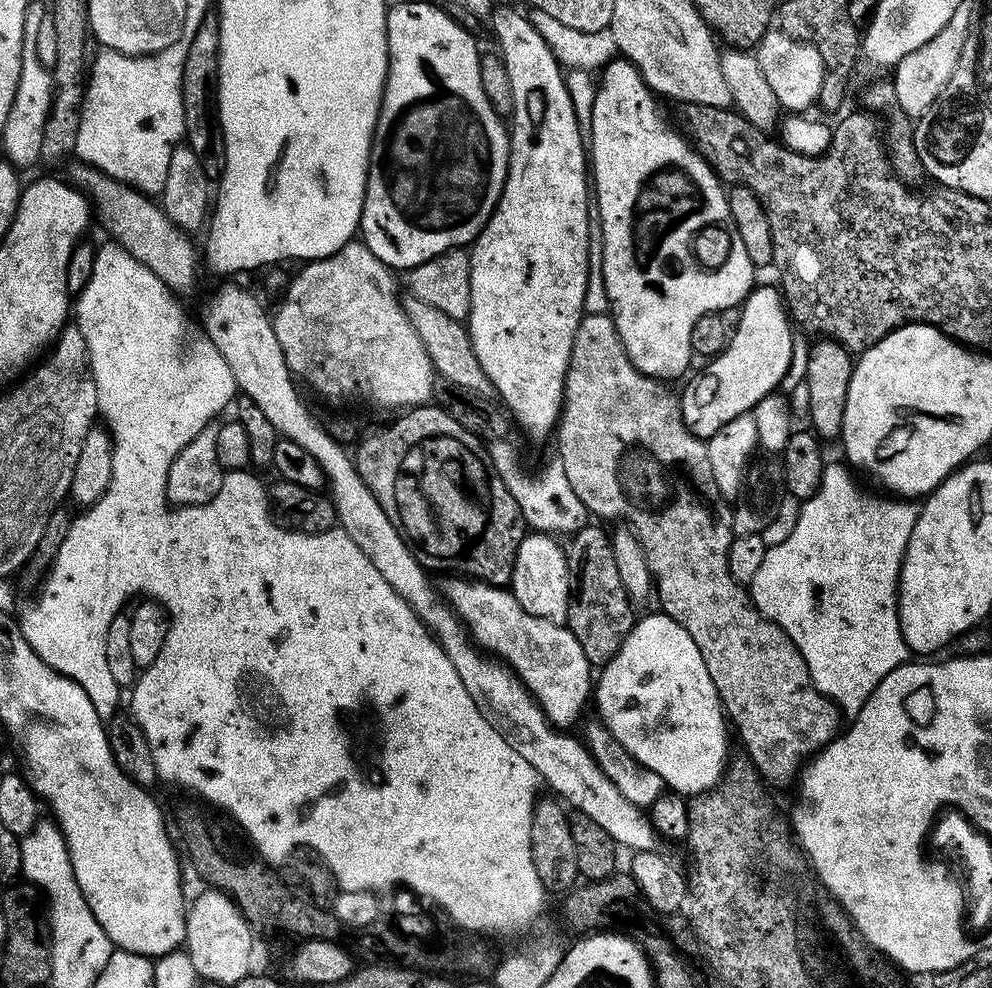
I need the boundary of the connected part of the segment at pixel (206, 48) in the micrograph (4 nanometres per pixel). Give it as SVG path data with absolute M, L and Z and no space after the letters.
M210 10L198 22L194 42L186 50L186 66L182 66L182 98L184 99L184 135L186 144L194 154L198 154L198 163L206 170L209 181L219 181L226 166L226 146L224 131L220 129L218 104L214 99L220 75L220 18Z

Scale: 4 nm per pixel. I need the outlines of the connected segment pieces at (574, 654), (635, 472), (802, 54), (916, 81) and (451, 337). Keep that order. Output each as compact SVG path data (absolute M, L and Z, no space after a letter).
M448 578L444 584L444 592L442 588L442 596L449 608L460 617L461 621L466 625L473 641L481 649L487 650L493 657L499 658L503 663L507 664L509 668L515 672L516 677L528 687L528 692L540 703L541 708L544 709L546 718L552 724L556 725L561 730L571 729L571 724L575 722L580 716L580 711L584 708L584 703L589 703L590 693L594 688L594 665L586 658L586 654L582 654L582 646L578 646L578 638L574 638L574 634L565 625L555 624L546 618L538 618L534 614L530 614L526 610L522 610L522 606L518 606L518 602L513 598L511 591L507 587L497 586L495 584L483 584L480 580L473 580L471 578Z
M586 314L580 319L580 325L578 326L578 330L574 334L574 346L572 347L572 353L570 354L570 366L566 370L566 382L564 383L564 405L562 406L562 410L560 411L560 422L556 425L554 429L554 441L556 440L556 450L554 450L555 455L560 457L562 463L566 470L566 475L570 480L571 489L578 494L578 497L582 500L583 505L585 506L588 513L590 513L593 517L599 518L601 521L604 520L620 520L616 521L619 522L621 525L627 526L631 528L632 533L638 538L638 542L641 546L644 547L644 557L646 558L646 562L648 563L648 569L652 572L652 578L654 581L654 592L655 595L658 597L660 596L660 604L662 607L663 615L669 616L674 622L678 622L678 626L682 626L686 630L686 634L690 634L690 638L694 638L694 646L698 646L698 654L702 654L702 662L706 662L706 670L710 674L710 678L714 682L714 686L716 687L716 692L720 696L720 705L724 708L724 715L730 721L731 727L734 729L735 735L736 732L740 735L740 740L744 743L744 748L748 751L748 756L752 759L751 767L755 769L757 773L765 781L771 782L773 780L776 784L784 784L787 782L788 779L795 777L797 773L801 771L802 765L805 763L806 758L811 757L813 754L820 751L821 748L825 748L827 744L832 743L833 740L836 739L838 733L841 731L842 723L840 724L840 720L842 721L842 713L839 708L836 707L835 704L832 703L828 697L823 696L821 692L816 689L814 686L814 682L810 678L810 670L806 666L806 662L802 658L802 654L798 650L798 646L794 646L794 642L790 637L780 629L775 622L772 620L768 620L765 616L763 616L760 611L756 608L756 605L752 603L752 597L746 591L745 585L738 583L737 580L730 574L730 566L728 565L728 551L730 550L730 546L732 545L734 535L732 533L732 513L733 509L730 507L729 501L720 493L718 490L718 482L714 482L714 473L710 471L710 454L708 453L708 445L705 443L703 439L695 437L694 434L690 432L686 428L686 424L682 418L682 410L680 409L680 402L677 396L677 393L672 393L667 383L661 382L656 380L653 376L647 376L646 374L642 374L639 372L636 367L634 366L634 362L630 362L630 358L626 354L626 350L622 346L622 338L618 334L618 330L616 329L616 324L613 322L611 315L608 314Z
M769 30L760 43L755 45L754 55L758 66L762 66L762 74L766 74L766 82L770 82L770 90L774 90L774 98L778 98L781 109L792 114L804 114L811 104L815 105L819 101L826 73L822 54L818 54L812 44L790 38L790 34L779 30Z
M965 2L962 6L958 6L950 22L946 22L946 26L942 26L942 30L938 30L938 34L934 34L934 38L926 42L926 46L918 46L918 50L906 54L906 58L902 58L894 65L896 104L908 117L918 118L926 110L930 110L938 94L942 94L946 82L950 82L950 74L954 74L958 66L958 58L962 58L962 50L966 46L973 11L971 3Z
M415 298L405 299L403 305L418 338L422 338L422 346L426 346L426 354L430 354L430 362L436 368L440 380L449 380L451 384L462 386L464 390L470 390L479 396L496 396L490 378L486 378L486 370L482 370L482 362L478 362L478 354L474 354L468 329L461 321L454 320L448 314L442 314L442 310L434 310L434 306L426 306L426 302Z

